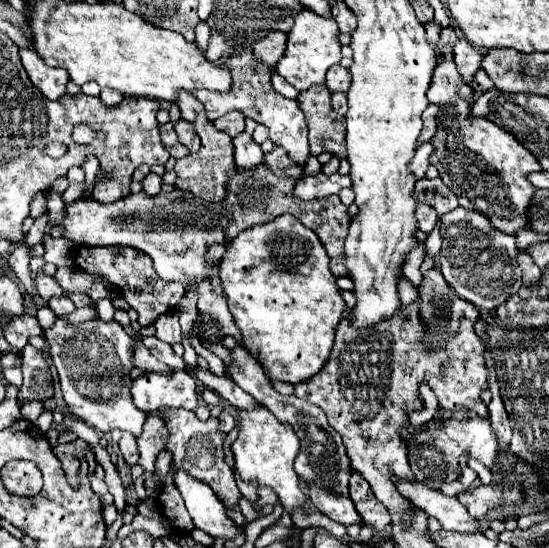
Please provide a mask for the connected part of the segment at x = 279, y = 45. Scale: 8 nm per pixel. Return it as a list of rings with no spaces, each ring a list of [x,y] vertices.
[[[271,31],[267,37],[259,39],[253,47],[253,55],[257,63],[265,63],[269,69],[273,69],[283,57],[285,43],[287,43],[287,35],[281,31]]]

